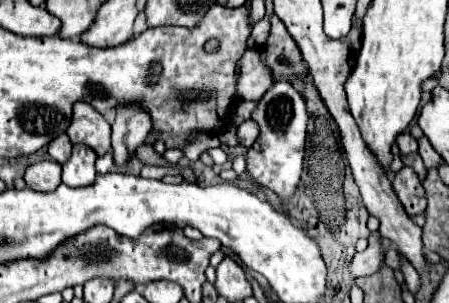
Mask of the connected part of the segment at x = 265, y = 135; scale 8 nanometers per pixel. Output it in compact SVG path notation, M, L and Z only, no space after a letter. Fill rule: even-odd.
M275 82L257 102L251 118L259 124L259 138L247 150L247 170L263 186L271 188L281 200L291 200L303 170L307 138L307 106L303 96L289 82Z

